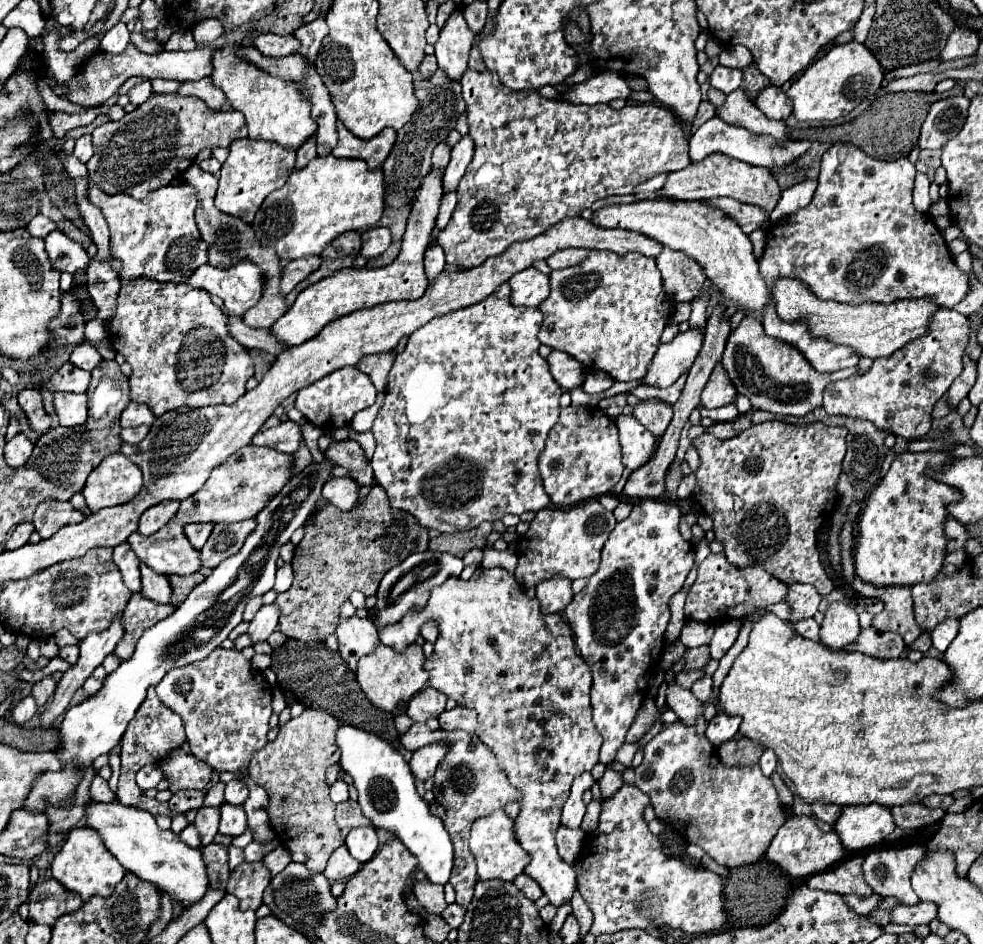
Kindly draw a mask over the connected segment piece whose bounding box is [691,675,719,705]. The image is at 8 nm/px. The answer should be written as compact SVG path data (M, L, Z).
M707 675L703 679L699 679L695 685L693 685L693 695L699 699L699 701L711 701L711 703L719 703L719 695L713 695L713 679Z

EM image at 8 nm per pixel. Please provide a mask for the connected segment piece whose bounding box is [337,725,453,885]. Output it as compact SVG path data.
M343 725L337 733L341 749L341 767L353 777L359 791L359 805L377 829L387 829L397 835L403 845L419 859L421 871L431 883L445 885L453 867L453 845L439 817L431 815L429 805L417 795L415 777L403 755L375 733Z

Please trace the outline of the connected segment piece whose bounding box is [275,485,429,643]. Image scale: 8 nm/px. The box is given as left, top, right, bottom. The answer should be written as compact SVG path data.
M373 485L373 489L371 489L367 501L365 501L363 505L357 503L357 507L351 509L351 511L339 511L335 505L327 505L327 507L323 507L321 511L313 513L313 517L311 517L311 519L307 521L307 525L305 525L305 537L303 537L303 541L297 545L295 555L293 555L293 563L291 563L291 565L293 565L293 571L295 571L293 585L291 585L285 593L279 593L277 599L275 599L275 605L279 605L279 609L281 609L281 617L279 617L279 629L281 629L281 633L285 633L285 635L291 637L291 639L307 641L307 643L309 643L309 641L323 641L323 639L327 639L327 637L335 631L335 621L339 619L339 607L341 607L341 603L347 601L353 591L361 591L361 593L365 593L365 595L375 595L375 593L377 593L377 587L379 587L379 581L383 579L383 573L387 573L387 569L391 569L393 565L399 565L399 561L405 561L411 553L425 551L425 549L427 549L427 543L429 543L427 529L423 529L421 525L417 525L417 521L415 521L409 513L391 509L389 499L387 499L387 493L385 493L383 487L379 487L379 485Z

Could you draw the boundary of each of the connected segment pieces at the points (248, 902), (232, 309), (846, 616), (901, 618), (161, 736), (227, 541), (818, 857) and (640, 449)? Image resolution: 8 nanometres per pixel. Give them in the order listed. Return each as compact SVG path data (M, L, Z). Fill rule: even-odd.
M243 861L231 871L229 883L227 883L227 893L235 895L241 903L241 909L257 909L263 903L263 891L269 885L271 875L269 869L263 865L263 861L247 863Z
M241 259L239 263L231 265L231 267L213 267L213 265L201 265L191 279L187 281L187 285L205 289L211 295L217 295L225 301L225 313L227 315L235 315L235 317L243 317L251 307L255 307L261 299L263 293L263 285L265 285L265 275L263 271L251 263L249 259Z
M831 603L821 623L821 643L829 649L841 651L859 635L857 611L847 603Z
M855 577L849 585L863 597L883 599L885 611L875 615L871 621L875 629L897 631L905 639L905 645L911 645L923 633L913 615L911 587L873 587L865 581L859 581L859 577Z
M151 687L147 693L147 699L137 709L135 717L131 719L121 739L121 775L119 775L117 799L123 805L135 805L143 797L143 791L135 783L135 773L145 765L159 763L167 751L181 747L183 741L185 741L185 729L183 729L181 717L175 711L171 711L167 705L163 705L155 693L155 687Z
M247 519L247 521L239 521L239 523L217 523L207 545L201 551L203 557L203 567L217 567L221 561L225 561L227 557L239 553L239 549L243 547L247 535L255 529L257 521L255 519Z
M789 817L787 823L779 829L775 841L771 843L769 851L767 851L767 859L771 863L775 863L777 867L783 869L785 875L789 875L791 879L805 879L813 873L825 871L829 869L835 861L841 861L845 857L845 849L837 837L835 831L825 833L821 831L813 819L809 817Z
M617 417L619 439L623 447L623 465L629 471L645 465L655 453L655 435L651 435L635 417Z

